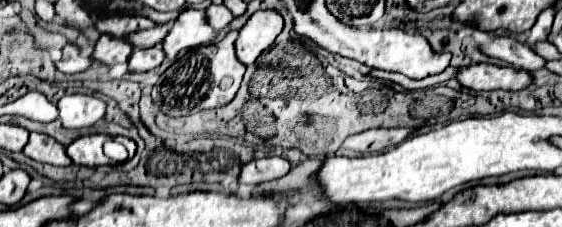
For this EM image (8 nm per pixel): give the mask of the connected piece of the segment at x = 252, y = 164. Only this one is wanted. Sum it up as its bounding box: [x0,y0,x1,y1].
[239,157,291,185]

